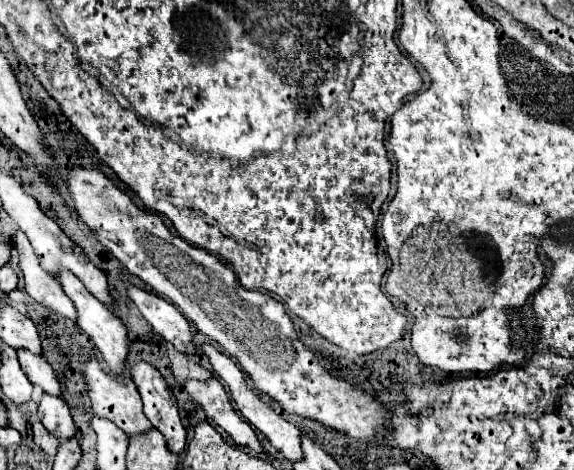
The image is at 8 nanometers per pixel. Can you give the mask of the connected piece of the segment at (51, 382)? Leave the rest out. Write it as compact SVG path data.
M18 350L18 360L20 360L20 364L22 364L24 374L28 376L28 380L30 380L34 386L40 386L46 394L52 394L52 396L62 398L60 382L58 382L52 366L46 362L44 356L32 356L32 352Z

